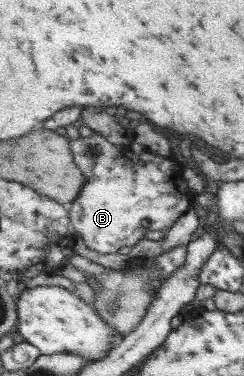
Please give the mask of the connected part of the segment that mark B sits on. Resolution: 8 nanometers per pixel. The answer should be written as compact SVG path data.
M93 132L89 137L73 139L70 143L71 151L73 151L73 155L75 155L76 165L83 171L86 181L78 198L68 205L68 211L70 212L70 219L74 231L80 234L87 248L101 254L111 254L112 252L121 250L123 246L135 246L141 239L145 239L145 234L147 234L149 230L159 230L164 233L168 231L169 228L171 228L171 226L173 226L173 224L175 224L175 222L177 222L177 220L179 220L179 218L181 218L181 216L183 216L183 214L192 206L193 198L191 197L191 188L184 178L184 168L181 167L179 160L163 157L163 154L151 154L147 150L142 154L135 154L128 146L113 144L105 135L97 132Z

